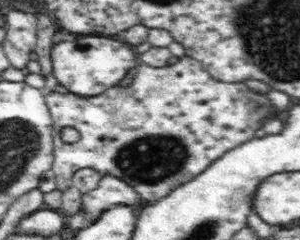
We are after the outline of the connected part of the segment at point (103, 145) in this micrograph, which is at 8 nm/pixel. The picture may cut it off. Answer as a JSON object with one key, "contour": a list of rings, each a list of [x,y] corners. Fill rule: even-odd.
{"contour":[[[187,55],[177,63],[167,64],[165,67],[141,65],[131,85],[111,87],[107,93],[101,93],[97,97],[53,92],[45,100],[53,118],[54,157],[50,173],[55,178],[57,189],[65,191],[72,185],[71,179],[76,171],[91,167],[103,176],[113,175],[122,179],[150,203],[159,201],[176,187],[191,181],[229,150],[253,139],[255,129],[263,125],[263,121],[259,119],[267,119],[273,115],[273,107],[265,95],[249,89],[245,82],[217,81],[201,62]],[[65,127],[74,127],[77,131],[76,142],[63,141],[61,131]]]}

